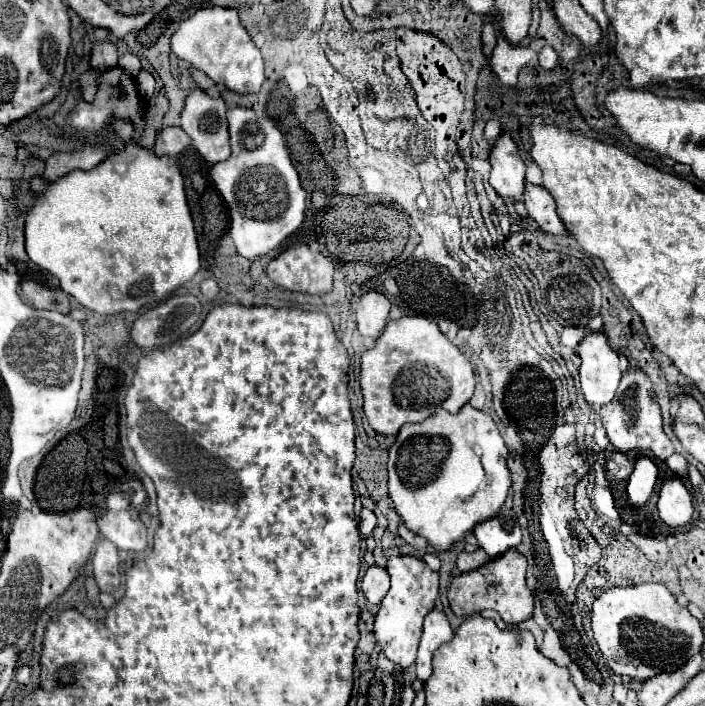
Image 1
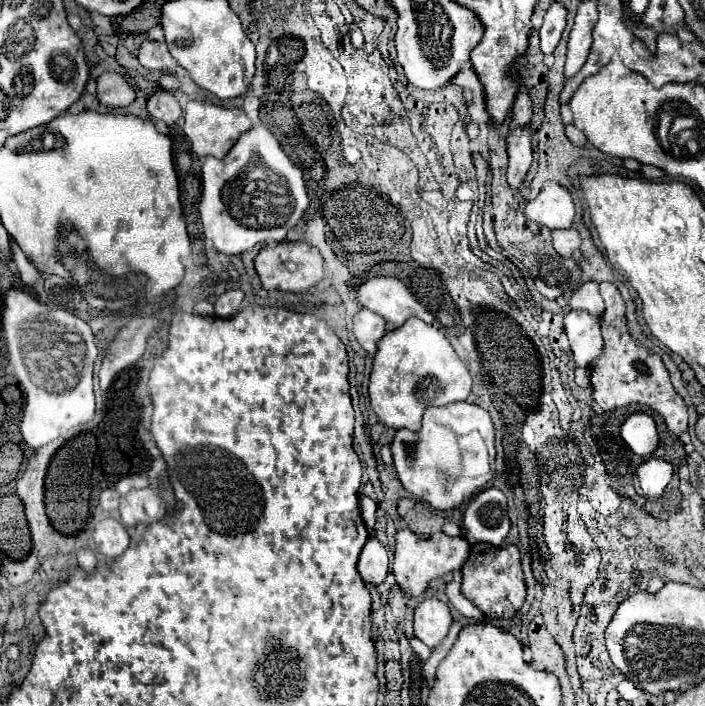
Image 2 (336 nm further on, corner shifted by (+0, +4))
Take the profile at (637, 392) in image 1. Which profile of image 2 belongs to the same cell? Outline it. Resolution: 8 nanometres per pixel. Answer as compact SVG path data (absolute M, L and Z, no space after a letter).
M601 282L599 292L605 300L605 312L601 316L601 332L605 340L605 352L601 360L597 360L591 368L591 388L593 388L593 400L601 406L603 412L613 412L615 408L621 408L621 404L645 404L655 414L659 414L667 430L675 436L687 430L687 406L675 392L669 372L663 366L661 358L651 352L649 348L641 346L631 338L625 326L625 302L619 294L619 290L611 282Z

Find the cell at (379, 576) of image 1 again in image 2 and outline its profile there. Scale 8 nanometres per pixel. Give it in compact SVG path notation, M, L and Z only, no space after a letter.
M375 538L367 540L367 544L361 550L357 570L359 570L361 578L373 586L379 586L387 578L389 558L387 558L387 550L383 548L383 544L379 540L375 540Z

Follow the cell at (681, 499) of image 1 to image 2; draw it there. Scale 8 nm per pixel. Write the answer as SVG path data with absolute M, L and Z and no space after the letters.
M649 458L647 462L643 462L637 468L637 478L639 478L643 494L651 500L657 500L663 494L665 486L671 482L673 472L675 472L675 468L667 460Z

